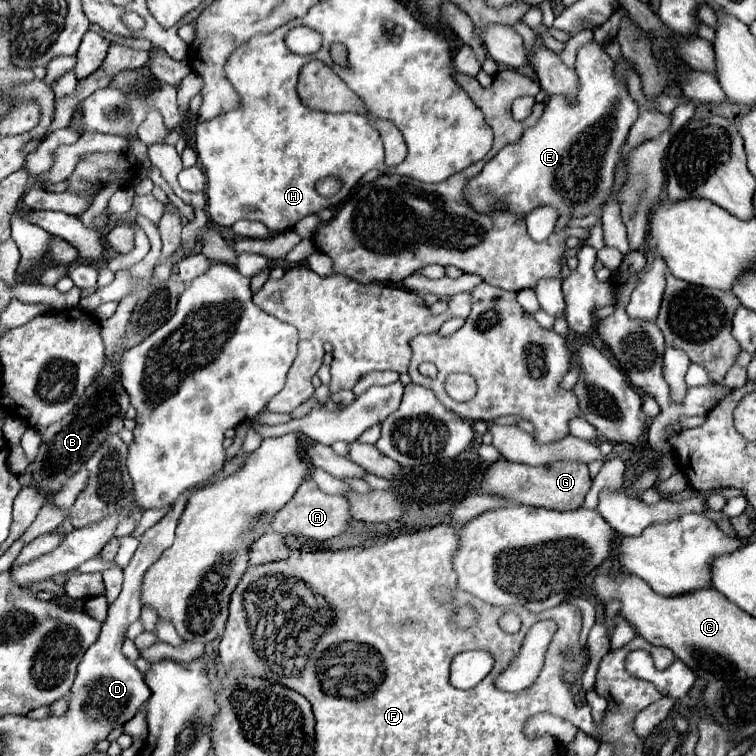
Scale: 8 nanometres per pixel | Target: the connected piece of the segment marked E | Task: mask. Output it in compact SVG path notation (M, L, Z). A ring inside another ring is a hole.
M588 44L578 50L578 92L574 100L566 96L550 96L546 102L546 110L536 126L528 128L524 136L504 146L490 162L486 162L484 170L474 176L466 188L468 200L476 210L486 210L488 206L504 206L512 208L516 214L526 216L530 210L538 206L554 206L558 214L568 214L572 218L588 216L604 204L604 196L610 196L614 184L614 168L616 160L620 160L620 144L624 144L624 136L628 136L628 128L634 124L638 116L638 104L630 96L628 86L620 84L614 76L614 60L604 52L602 44Z

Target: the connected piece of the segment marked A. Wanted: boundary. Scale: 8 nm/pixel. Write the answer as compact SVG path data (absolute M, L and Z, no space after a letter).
M306 478L300 488L296 490L294 498L276 512L272 520L272 530L280 534L292 534L292 536L304 536L312 540L330 540L338 534L342 534L348 528L348 502L344 496L330 496L324 494L310 478Z

